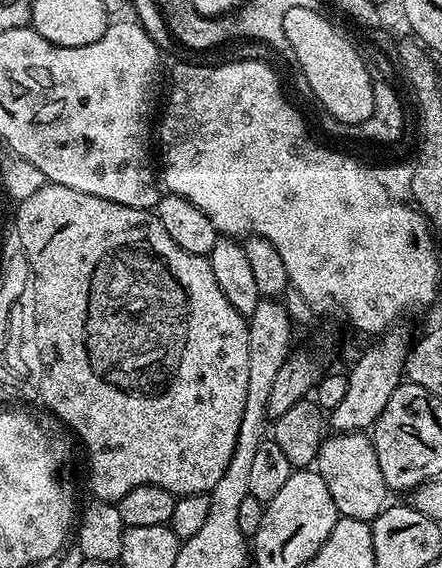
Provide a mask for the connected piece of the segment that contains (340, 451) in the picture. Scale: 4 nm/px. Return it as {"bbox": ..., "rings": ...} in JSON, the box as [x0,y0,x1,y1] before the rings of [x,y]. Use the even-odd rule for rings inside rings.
{"bbox":[315,431,391,523],"rings":[[[343,431],[330,434],[321,443],[315,470],[323,477],[335,501],[335,509],[342,519],[358,519],[364,523],[377,518],[387,506],[385,498],[391,495],[379,469],[379,457],[375,457],[375,445],[364,431]]]}

